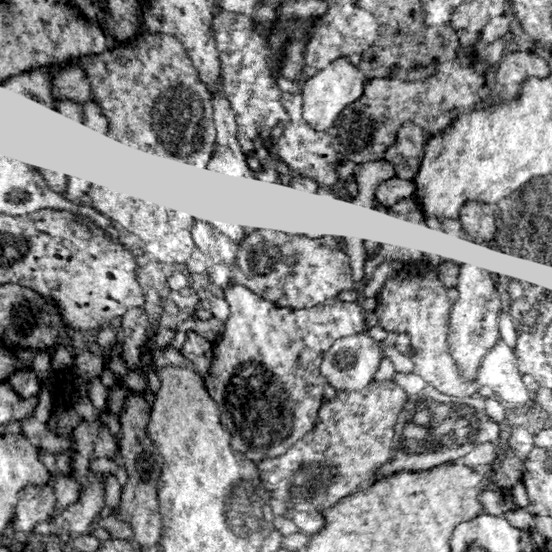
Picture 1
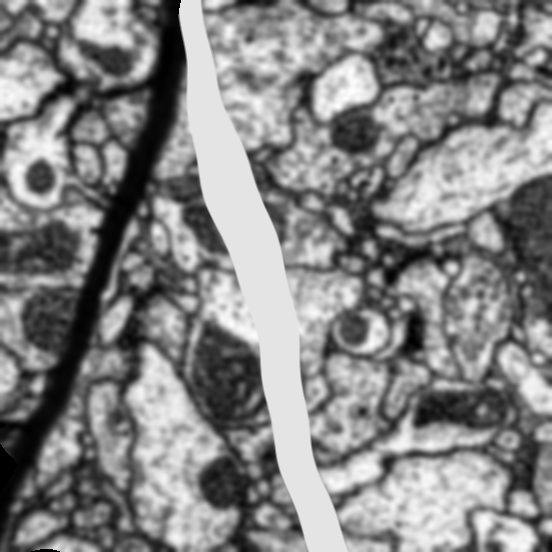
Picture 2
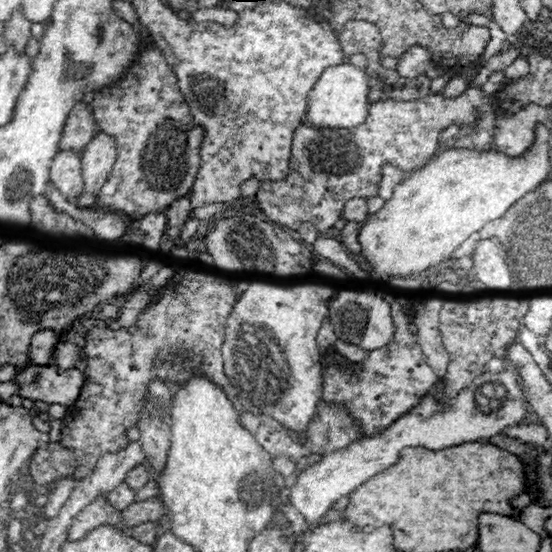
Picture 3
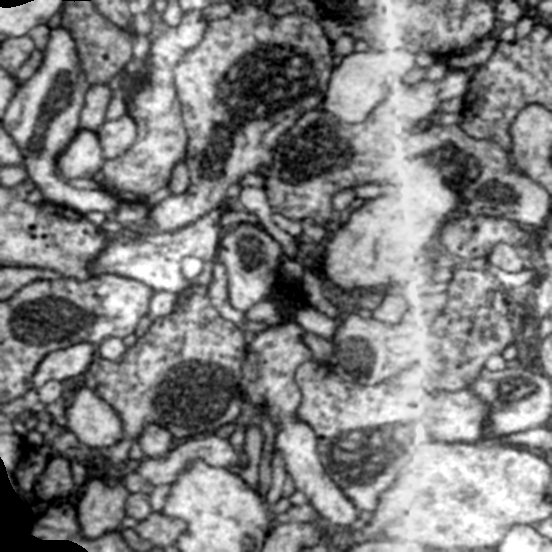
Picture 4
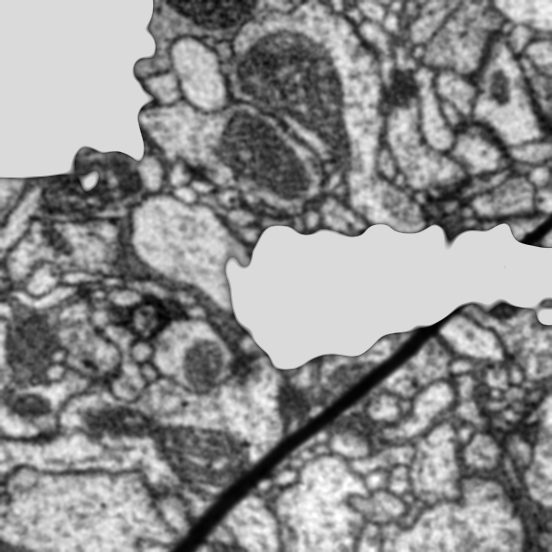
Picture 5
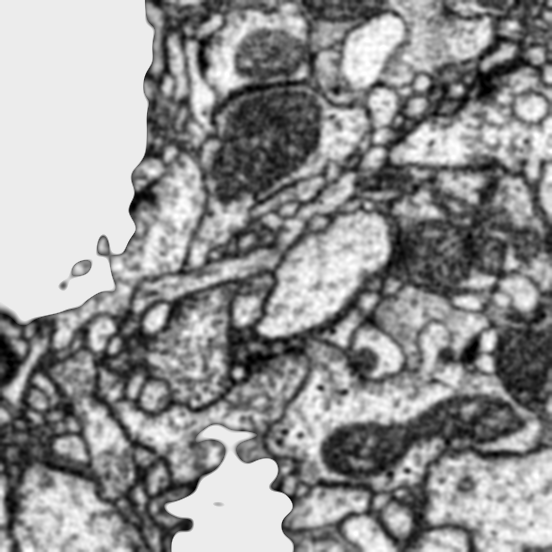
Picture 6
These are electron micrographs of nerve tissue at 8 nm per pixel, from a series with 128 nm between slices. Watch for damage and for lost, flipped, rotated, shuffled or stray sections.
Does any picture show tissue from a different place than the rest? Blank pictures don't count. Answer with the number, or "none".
none

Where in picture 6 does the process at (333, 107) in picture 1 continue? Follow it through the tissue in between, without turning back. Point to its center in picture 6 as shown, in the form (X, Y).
(366, 50)

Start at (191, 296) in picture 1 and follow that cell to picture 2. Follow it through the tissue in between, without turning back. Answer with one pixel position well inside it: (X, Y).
(145, 278)

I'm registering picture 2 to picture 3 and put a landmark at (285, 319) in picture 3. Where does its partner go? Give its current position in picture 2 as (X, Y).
(249, 338)

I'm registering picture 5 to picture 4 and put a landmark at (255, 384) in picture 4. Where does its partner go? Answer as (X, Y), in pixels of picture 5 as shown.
(311, 387)

